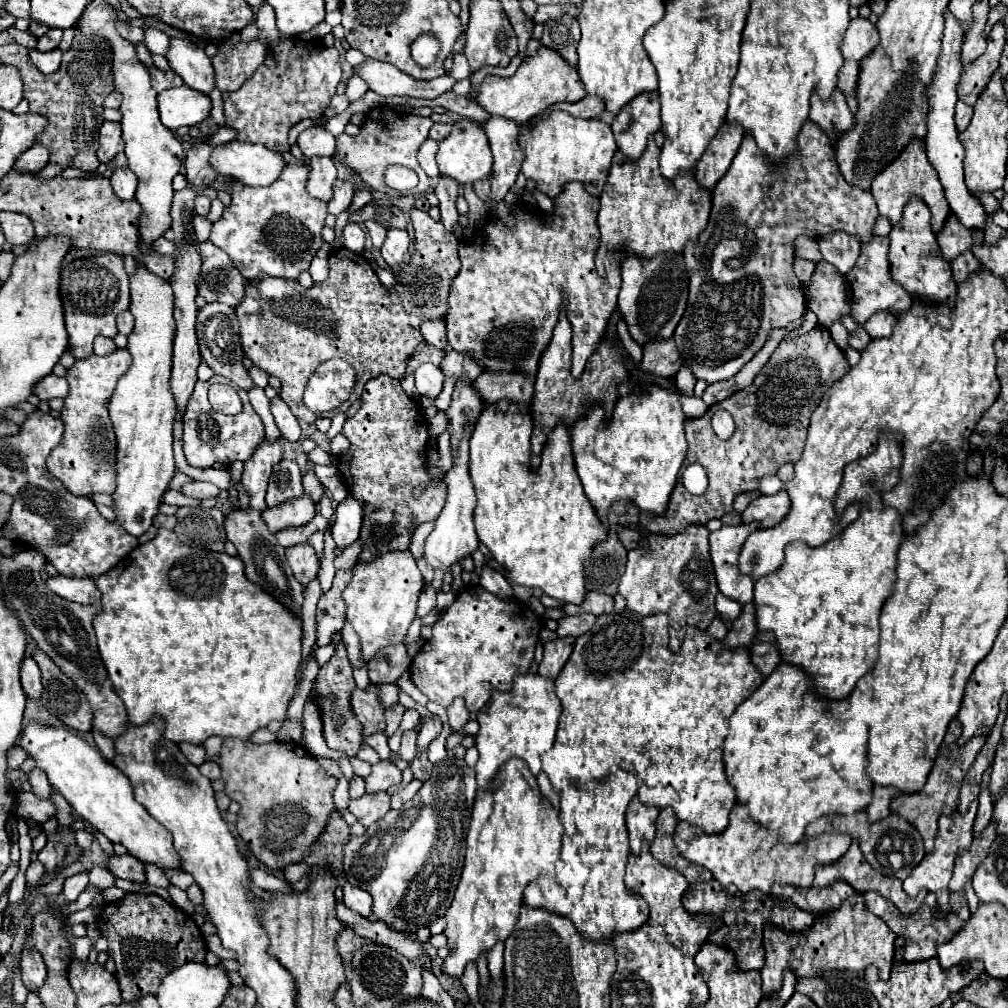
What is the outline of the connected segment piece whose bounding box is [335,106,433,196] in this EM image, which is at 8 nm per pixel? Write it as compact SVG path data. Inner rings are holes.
M375 106L367 112L365 122L361 124L361 132L357 136L349 136L349 134L337 136L335 154L341 158L341 162L347 168L353 170L353 174L361 176L361 180L369 188L391 196L397 196L397 191L385 184L385 180L383 180L385 168L389 164L407 166L407 168L415 170L417 176L419 176L419 184L413 192L425 194L429 190L429 176L421 170L421 166L417 162L417 150L427 140L427 132L429 132L431 126L433 126L431 118L423 118L423 116L415 116L415 114L397 114L389 106Z

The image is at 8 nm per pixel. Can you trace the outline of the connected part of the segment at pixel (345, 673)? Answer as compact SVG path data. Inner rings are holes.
M335 634L333 644L335 644L337 652L335 652L335 656L331 656L331 660L325 666L321 666L311 694L317 696L317 704L321 708L323 732L325 732L327 746L333 750L341 750L349 756L355 756L361 746L361 726L349 708L349 696L351 696L351 690L355 688L355 680L353 680L353 670L351 670L349 658L347 658L347 650L341 642L341 634Z

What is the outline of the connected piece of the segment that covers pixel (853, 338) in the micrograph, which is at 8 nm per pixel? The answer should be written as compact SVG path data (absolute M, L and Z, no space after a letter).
M859 326L857 330L853 330L853 332L849 334L849 346L853 346L853 348L859 350L859 352L865 350L869 342L871 342L871 336L865 332L863 326Z

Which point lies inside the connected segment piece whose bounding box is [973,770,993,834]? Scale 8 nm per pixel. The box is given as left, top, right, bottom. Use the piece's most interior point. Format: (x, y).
(985, 811)

